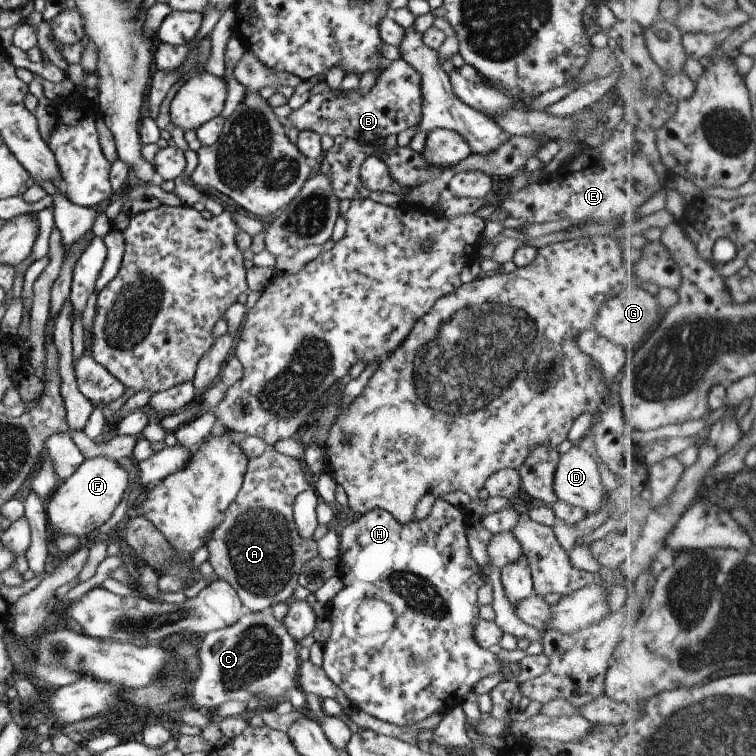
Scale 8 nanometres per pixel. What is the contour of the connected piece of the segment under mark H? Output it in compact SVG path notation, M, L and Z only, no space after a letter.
M446 498L436 499L430 514L424 519L411 520L408 524L400 524L386 510L374 509L364 513L358 520L350 522L339 534L339 570L337 576L342 579L342 590L332 599L330 614L326 616L331 623L331 634L323 646L322 668L326 676L332 680L356 708L370 716L384 720L396 726L414 726L434 712L444 713L460 707L466 694L474 689L474 684L486 676L502 674L504 681L515 681L520 672L519 663L508 664L496 656L496 649L482 647L474 638L474 626L479 619L478 590L484 585L481 568L470 556L466 528L470 523L469 515L463 507L454 506Z

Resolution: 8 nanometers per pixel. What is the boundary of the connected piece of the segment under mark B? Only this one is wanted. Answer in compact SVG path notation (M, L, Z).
M400 58L386 62L376 76L374 86L368 94L360 94L358 90L351 92L332 92L326 89L322 93L312 95L308 101L293 110L290 116L283 119L286 129L314 130L318 134L328 134L332 138L347 136L361 143L381 144L390 134L418 126L422 120L422 82L420 73Z

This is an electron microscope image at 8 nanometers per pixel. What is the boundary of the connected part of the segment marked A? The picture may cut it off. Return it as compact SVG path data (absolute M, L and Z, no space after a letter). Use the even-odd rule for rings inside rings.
M268 445L262 456L249 459L238 496L227 508L224 520L214 529L206 544L213 572L236 590L245 611L260 613L264 608L270 608L279 602L294 602L294 588L299 584L303 564L320 557L318 542L302 538L293 517L294 499L311 487L313 486L304 476L302 462L276 451L273 446Z

